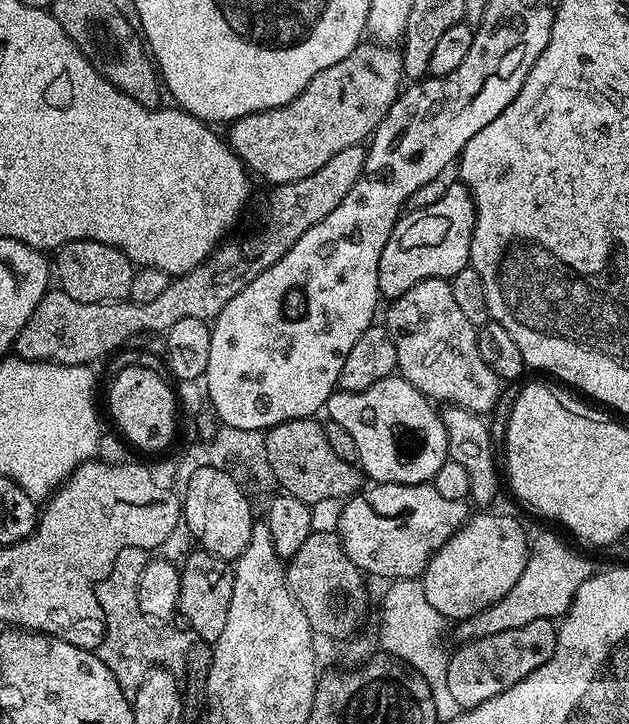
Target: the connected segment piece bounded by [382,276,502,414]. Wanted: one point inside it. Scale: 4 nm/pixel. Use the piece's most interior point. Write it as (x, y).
(436, 350)

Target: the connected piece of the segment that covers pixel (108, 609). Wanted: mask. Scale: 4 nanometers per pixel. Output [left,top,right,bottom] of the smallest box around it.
[96,580,184,692]

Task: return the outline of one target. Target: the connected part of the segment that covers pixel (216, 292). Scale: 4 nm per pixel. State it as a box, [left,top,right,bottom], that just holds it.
[14,144,366,366]

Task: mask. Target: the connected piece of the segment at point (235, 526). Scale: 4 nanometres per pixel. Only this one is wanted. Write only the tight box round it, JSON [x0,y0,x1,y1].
[182,465,254,562]

